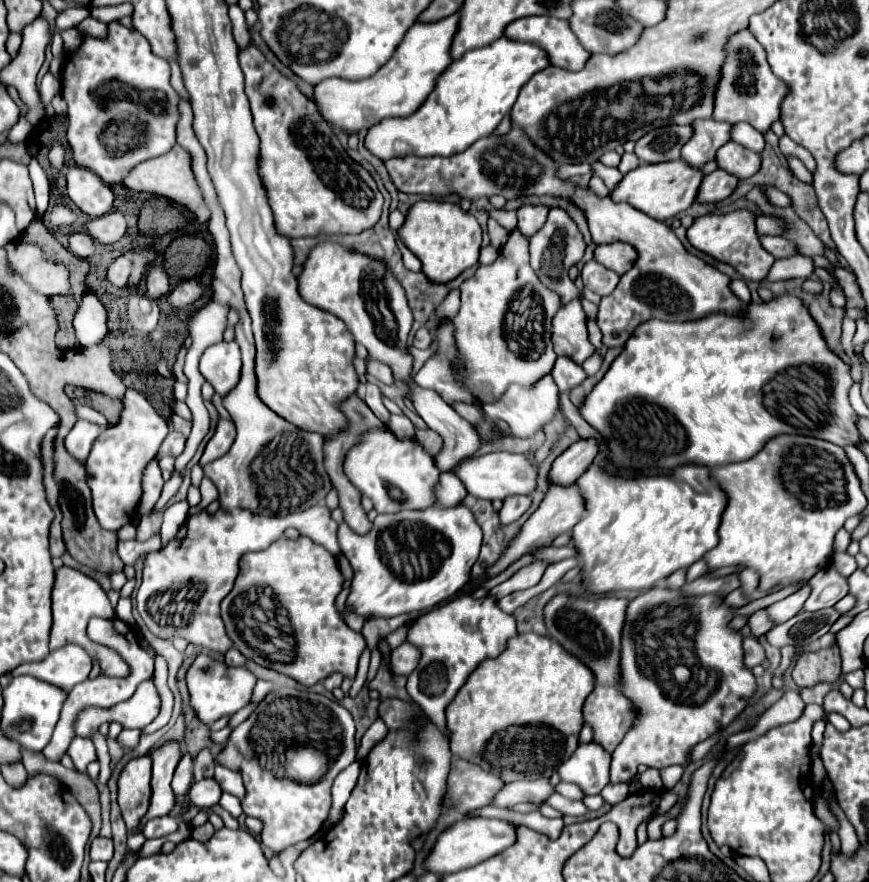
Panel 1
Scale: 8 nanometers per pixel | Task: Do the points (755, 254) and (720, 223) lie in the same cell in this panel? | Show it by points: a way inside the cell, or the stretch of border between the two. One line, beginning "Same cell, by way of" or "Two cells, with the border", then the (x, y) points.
Same cell, by way of (741, 233)

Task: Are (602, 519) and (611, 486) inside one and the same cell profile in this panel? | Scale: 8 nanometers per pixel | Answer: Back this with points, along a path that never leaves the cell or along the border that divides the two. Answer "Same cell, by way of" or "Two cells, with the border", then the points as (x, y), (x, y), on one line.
Same cell, by way of (606, 519)

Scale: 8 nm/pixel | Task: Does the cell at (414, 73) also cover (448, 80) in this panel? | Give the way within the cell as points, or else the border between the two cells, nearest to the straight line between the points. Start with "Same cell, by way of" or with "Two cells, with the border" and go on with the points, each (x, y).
Two cells, with the border (369, 129), (386, 118), (403, 118), (410, 116), (410, 114), (418, 110), (429, 96), (429, 93), (434, 89), (438, 76), (453, 61)

